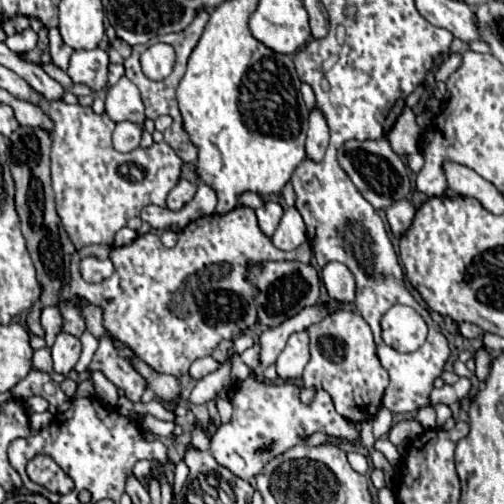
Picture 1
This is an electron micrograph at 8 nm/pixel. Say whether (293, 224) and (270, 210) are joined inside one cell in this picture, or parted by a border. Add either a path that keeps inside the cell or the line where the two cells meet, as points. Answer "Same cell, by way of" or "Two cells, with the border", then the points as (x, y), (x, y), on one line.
Two cells, with the border (271, 238), (275, 234), (275, 231), (277, 230), (279, 221), (283, 216), (285, 206)

